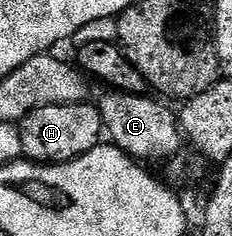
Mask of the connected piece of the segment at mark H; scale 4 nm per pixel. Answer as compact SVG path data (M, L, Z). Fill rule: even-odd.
M90 101L72 105L48 105L44 109L30 111L17 126L23 156L36 163L71 163L76 157L99 146L104 139L102 114Z

